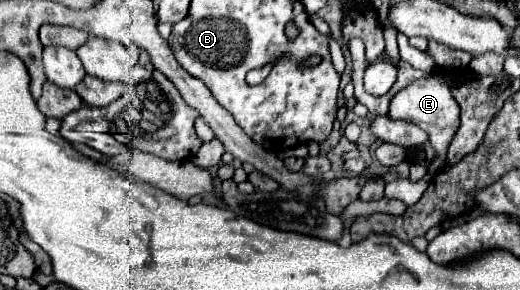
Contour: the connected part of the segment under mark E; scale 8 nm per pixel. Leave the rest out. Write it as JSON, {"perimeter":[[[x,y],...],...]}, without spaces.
{"perimeter":[[[435,70],[431,76],[415,80],[409,86],[405,86],[403,90],[399,90],[393,96],[391,104],[389,104],[389,114],[387,116],[391,120],[399,120],[401,118],[401,120],[413,122],[413,124],[417,124],[421,130],[425,130],[429,134],[429,142],[431,142],[431,146],[437,152],[435,162],[431,164],[431,168],[428,168],[429,176],[434,177],[445,166],[447,146],[449,146],[451,138],[455,136],[455,132],[459,128],[459,104],[451,96],[449,82],[445,80],[445,76],[439,70]]]}

